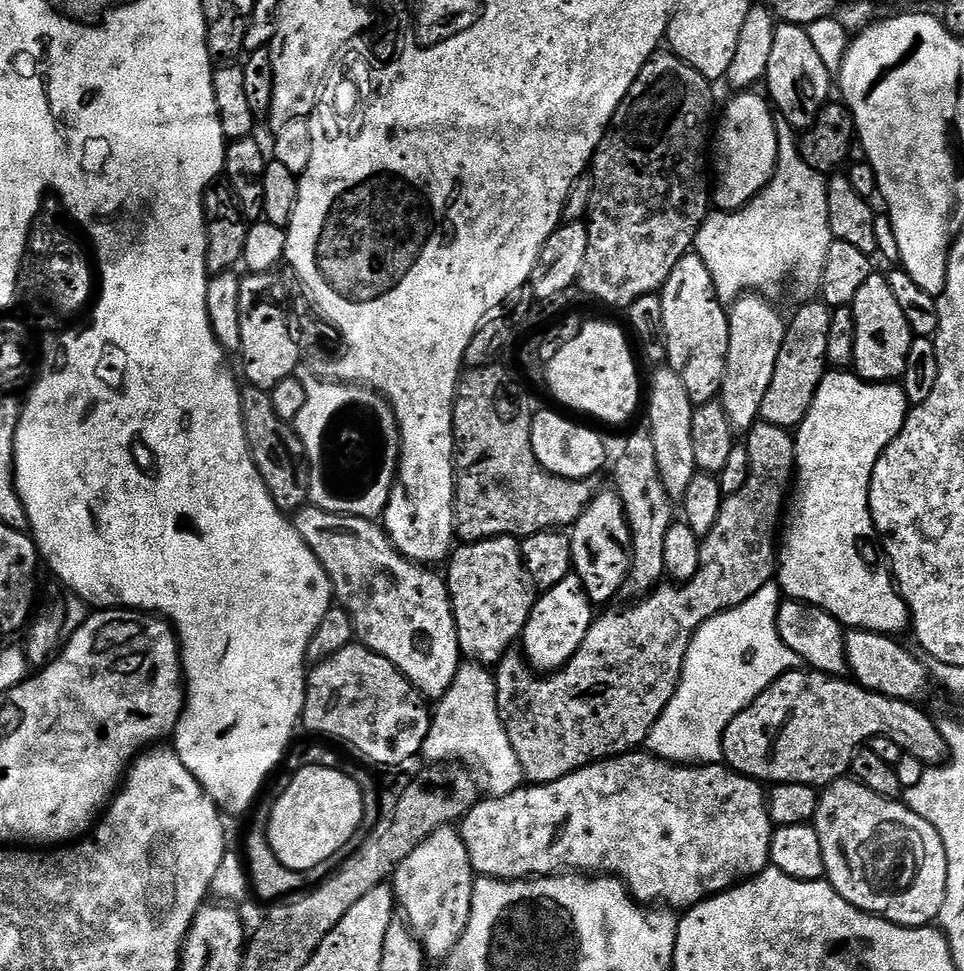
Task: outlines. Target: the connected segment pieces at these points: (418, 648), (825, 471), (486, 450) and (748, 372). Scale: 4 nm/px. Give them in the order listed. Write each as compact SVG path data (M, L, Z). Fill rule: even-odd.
M305 506L295 513L294 523L298 534L302 534L306 546L310 546L310 550L314 550L318 562L322 562L322 566L332 583L332 591L339 607L345 608L348 612L348 617L352 619L352 624L356 628L355 639L370 650L382 654L382 658L389 660L412 683L413 688L421 696L425 698L431 698L431 696L439 698L443 696L446 690L450 690L450 686L454 682L454 678L458 674L462 663L462 653L460 651L460 643L458 642L458 630L456 629L456 619L452 609L452 595L448 592L447 579L441 573L439 576L436 570L433 570L431 567L418 564L414 560L408 560L392 545L391 540L388 539L387 532L384 531L383 527L376 520L367 520L361 516L347 516L344 512L327 512L324 508L317 508L315 506Z
M828 370L825 371L822 382L814 394L814 402L806 414L806 418L801 422L799 428L795 429L794 439L796 442L796 466L794 469L794 496L796 501L792 504L792 517L787 517L786 527L782 532L782 543L778 548L778 583L783 595L790 600L800 600L803 604L813 604L822 610L826 610L845 629L859 629L862 632L882 632L885 634L900 634L903 628L907 629L910 624L910 613L908 604L904 597L900 595L895 579L882 555L881 549L874 541L877 539L876 527L872 521L872 511L868 505L868 491L872 485L872 475L874 466L878 458L884 453L884 449L894 442L894 438L902 430L910 411L910 405L903 387L899 383L889 382L887 384L871 384L857 376L852 370Z
M500 367L468 368L461 375L460 384L456 388L456 401L454 402L454 410L452 411L452 436L456 439L456 536L464 542L486 540L489 536L515 536L523 538L533 536L539 532L571 529L576 520L582 518L586 506L590 506L592 499L602 491L602 484L600 484L601 477L599 475L590 476L587 480L571 480L570 478L556 476L541 466L534 454L534 446L528 437L528 430L532 427L532 417L534 415L532 396L528 393L526 385L519 384L516 381L516 376L510 369Z
M745 294L731 305L728 325L730 350L726 354L726 374L718 400L730 418L733 433L747 434L760 420L762 398L766 398L766 390L770 390L774 366L778 366L778 350L782 350L788 325L779 310L760 294Z

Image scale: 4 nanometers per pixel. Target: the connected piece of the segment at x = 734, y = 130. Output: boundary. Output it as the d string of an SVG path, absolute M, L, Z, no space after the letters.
M744 90L724 108L724 117L714 128L714 140L720 143L720 168L728 176L714 180L714 204L721 212L733 212L746 206L765 186L778 162L777 117L763 95Z

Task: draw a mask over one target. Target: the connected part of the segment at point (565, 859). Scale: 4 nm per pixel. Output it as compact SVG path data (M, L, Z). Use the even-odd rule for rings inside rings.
M633 750L623 756L609 756L606 760L597 760L595 764L587 764L577 772L571 772L566 778L558 778L558 782L549 784L532 784L522 786L517 792L499 798L482 798L469 810L459 825L460 837L464 840L466 850L470 854L473 873L489 876L495 880L526 880L529 877L550 876L560 874L565 869L576 874L603 874L622 878L632 893L633 900L645 905L664 905L672 910L687 910L695 904L701 904L710 896L727 892L737 884L752 879L759 872L769 867L772 859L772 833L774 825L768 813L768 797L766 788L759 780L751 776L743 776L732 768L719 764L702 764L685 766L680 762L661 760L644 750Z

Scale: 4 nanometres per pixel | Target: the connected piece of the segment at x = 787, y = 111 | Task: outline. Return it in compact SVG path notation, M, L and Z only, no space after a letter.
M787 22L777 23L766 77L767 84L767 95L775 111L792 123L793 129L796 130L810 127L825 104L829 103L831 96L828 95L834 92L834 76L822 63L818 50L814 50L814 42L810 42L807 27Z

